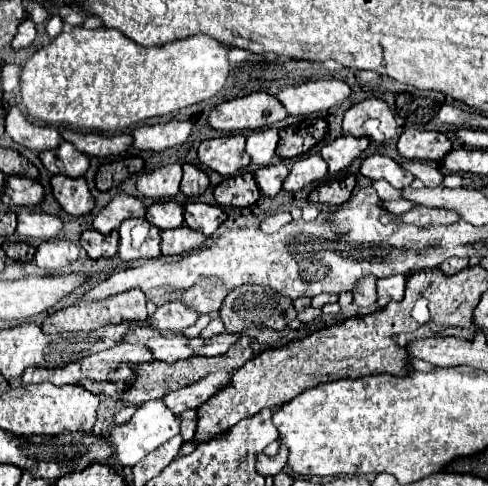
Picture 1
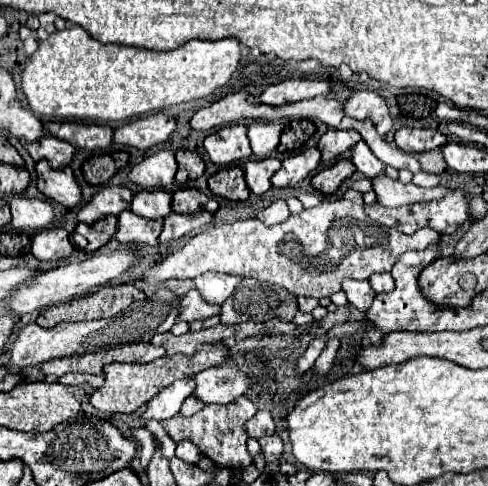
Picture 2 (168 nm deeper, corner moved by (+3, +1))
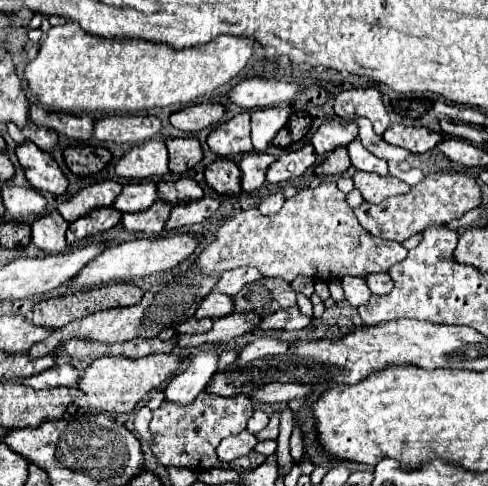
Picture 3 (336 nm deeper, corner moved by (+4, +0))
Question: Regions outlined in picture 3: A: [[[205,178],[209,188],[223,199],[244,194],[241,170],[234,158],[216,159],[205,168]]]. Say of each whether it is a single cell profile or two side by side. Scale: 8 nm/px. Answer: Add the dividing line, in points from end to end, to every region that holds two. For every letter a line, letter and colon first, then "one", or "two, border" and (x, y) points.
A: one

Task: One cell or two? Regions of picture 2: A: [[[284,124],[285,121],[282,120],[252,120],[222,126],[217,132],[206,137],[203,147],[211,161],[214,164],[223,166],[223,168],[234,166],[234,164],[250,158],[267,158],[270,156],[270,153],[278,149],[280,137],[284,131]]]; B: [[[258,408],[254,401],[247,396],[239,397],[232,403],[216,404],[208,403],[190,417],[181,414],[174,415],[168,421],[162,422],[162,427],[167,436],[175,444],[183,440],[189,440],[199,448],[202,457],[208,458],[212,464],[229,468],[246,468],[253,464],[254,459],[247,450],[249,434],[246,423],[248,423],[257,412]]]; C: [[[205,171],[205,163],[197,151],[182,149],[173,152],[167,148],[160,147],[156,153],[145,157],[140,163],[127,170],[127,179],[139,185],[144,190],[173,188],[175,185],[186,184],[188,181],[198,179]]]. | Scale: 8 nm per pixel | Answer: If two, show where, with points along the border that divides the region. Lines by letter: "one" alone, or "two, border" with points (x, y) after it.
A: two, border (247, 122), (247, 138), (252, 157)
B: one
C: two, border (175, 152), (174, 156), (177, 165), (175, 184)

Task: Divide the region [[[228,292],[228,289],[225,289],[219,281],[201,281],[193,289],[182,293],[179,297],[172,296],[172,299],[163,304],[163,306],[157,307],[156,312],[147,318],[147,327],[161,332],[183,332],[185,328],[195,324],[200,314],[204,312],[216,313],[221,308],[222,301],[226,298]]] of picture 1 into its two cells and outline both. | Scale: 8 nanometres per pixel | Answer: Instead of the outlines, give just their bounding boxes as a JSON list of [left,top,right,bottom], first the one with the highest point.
[[179,280,228,313],[147,296,199,332]]

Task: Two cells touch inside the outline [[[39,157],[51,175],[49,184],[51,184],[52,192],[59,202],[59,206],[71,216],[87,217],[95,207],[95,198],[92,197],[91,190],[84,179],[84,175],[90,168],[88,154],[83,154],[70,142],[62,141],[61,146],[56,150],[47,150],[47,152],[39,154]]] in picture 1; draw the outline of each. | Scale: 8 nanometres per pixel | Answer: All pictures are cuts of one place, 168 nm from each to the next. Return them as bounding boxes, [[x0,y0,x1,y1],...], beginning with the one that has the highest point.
[[39,141,90,178],[49,174,95,217]]

